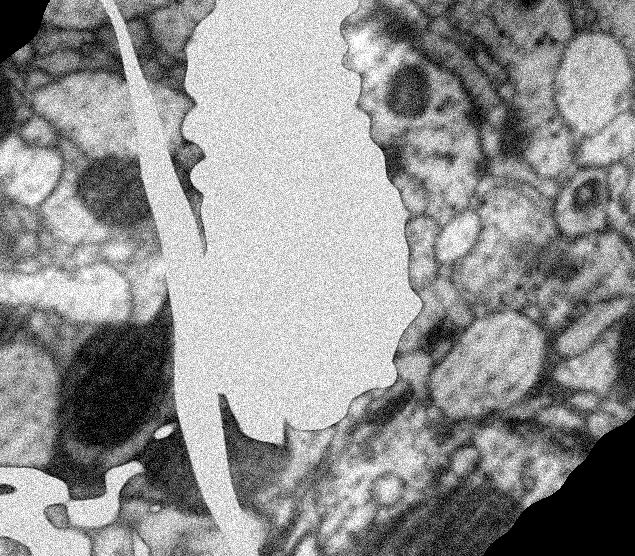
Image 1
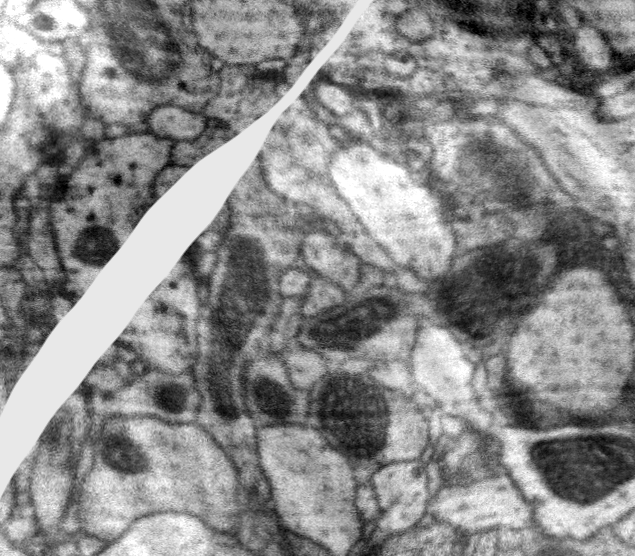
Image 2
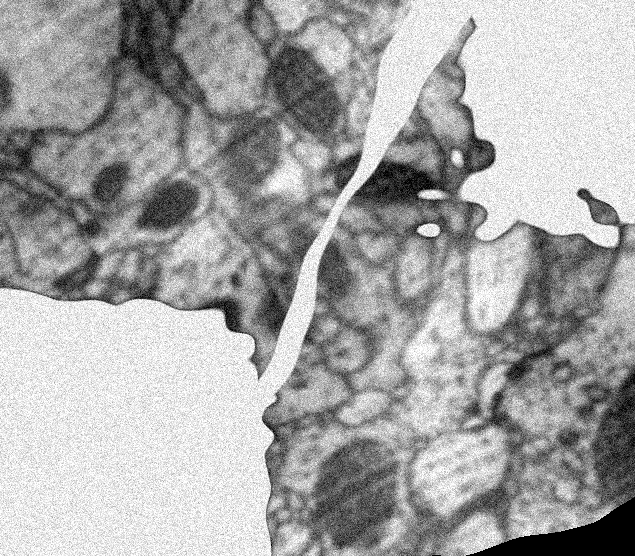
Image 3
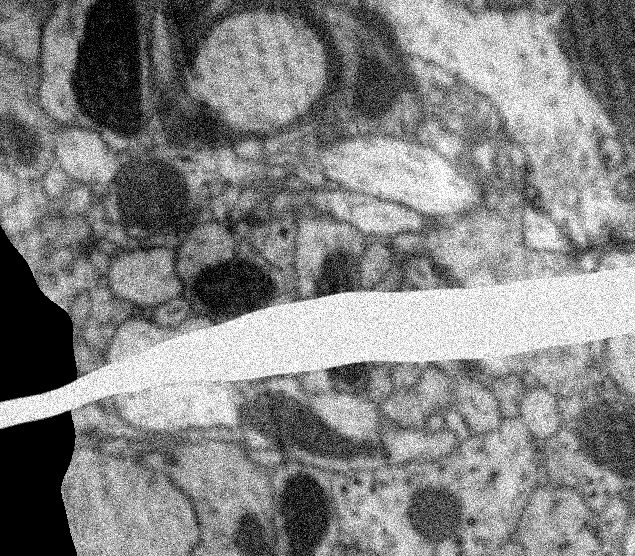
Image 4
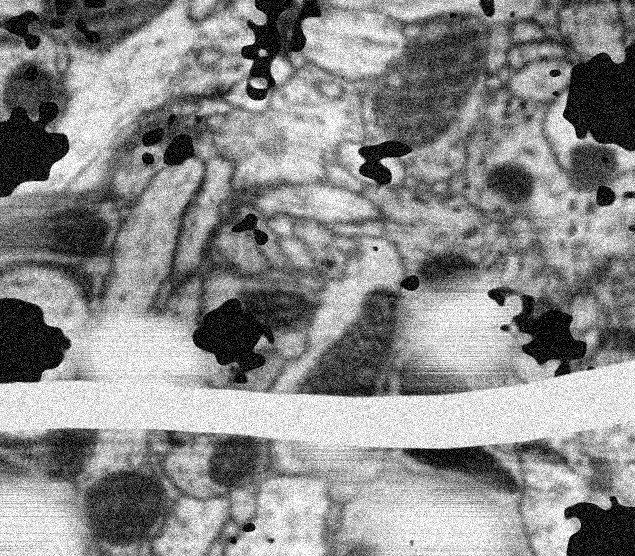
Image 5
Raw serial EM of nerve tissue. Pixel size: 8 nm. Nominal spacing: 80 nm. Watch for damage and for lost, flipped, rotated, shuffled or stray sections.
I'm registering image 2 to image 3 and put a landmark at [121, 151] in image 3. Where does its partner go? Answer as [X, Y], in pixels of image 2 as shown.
[168, 479]

